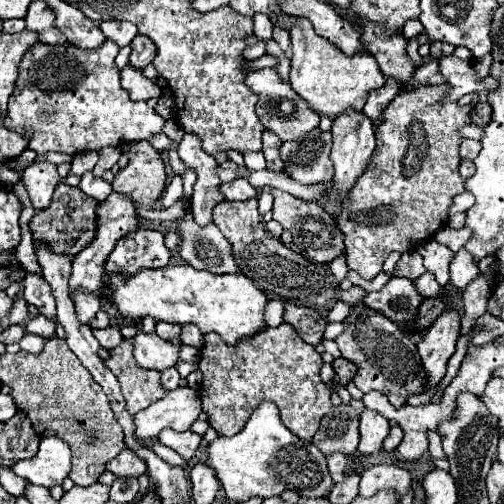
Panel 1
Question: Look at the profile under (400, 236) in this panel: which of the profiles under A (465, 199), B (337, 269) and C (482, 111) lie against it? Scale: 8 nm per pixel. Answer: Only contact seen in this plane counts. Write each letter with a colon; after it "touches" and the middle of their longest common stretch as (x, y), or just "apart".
A: touches (452, 201)
B: touches (346, 259)
C: touches (470, 113)

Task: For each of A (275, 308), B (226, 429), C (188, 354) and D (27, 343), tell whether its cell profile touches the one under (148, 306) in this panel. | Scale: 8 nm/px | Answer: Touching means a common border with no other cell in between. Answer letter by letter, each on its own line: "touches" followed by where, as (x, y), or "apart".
A: touches (264, 311)
B: touches (238, 341)
C: apart
D: apart

